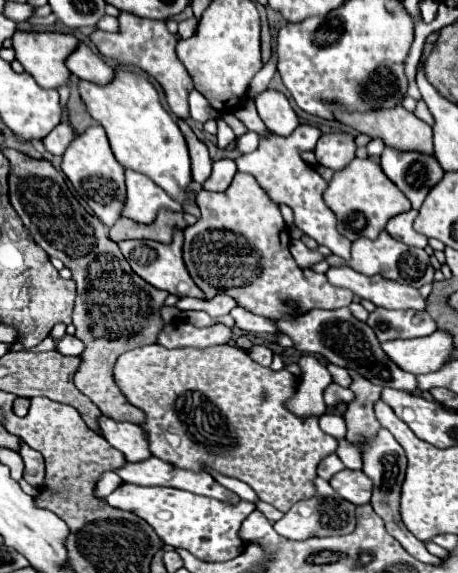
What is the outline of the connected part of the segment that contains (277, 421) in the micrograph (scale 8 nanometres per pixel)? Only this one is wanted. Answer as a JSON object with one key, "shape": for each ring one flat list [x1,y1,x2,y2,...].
{"shape":[[158,343,154,345,144,345,144,347,138,347,138,349,132,349,132,351,126,351,124,355,118,357,116,361,116,367,114,367,114,379,118,383,118,387,122,389,122,393,126,395,126,399,140,407,144,413,146,413,146,425,144,425,144,431,148,433,148,441,150,441,150,451,154,457,174,465,174,467,180,467,180,469,192,469,192,471,206,471,206,469,214,469,226,477,234,477,234,479,240,479,244,483,248,483,260,497,260,501,264,503,270,503,274,505,278,511,286,513,294,503,302,501,302,499,310,499,314,497,316,493,316,485,314,485,314,479,316,479,316,469,318,469,318,461,322,461,324,457,328,457,330,453,336,451,338,447,338,441,326,433,320,431,318,427,318,417,316,415,310,415,310,417,298,417,294,415,288,407,286,407,286,401,290,397,294,397,296,393,296,377,292,373,288,373,286,369,280,369,280,371,272,371,270,367,262,367,258,365,256,361,250,359,250,355,236,347,236,345,216,345,216,347,210,347,210,349,202,349,202,351,196,351,196,349,166,349]]}

